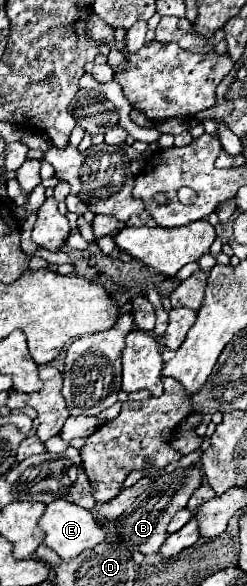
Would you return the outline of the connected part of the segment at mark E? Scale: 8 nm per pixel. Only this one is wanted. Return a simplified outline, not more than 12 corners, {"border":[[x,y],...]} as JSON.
{"border":[[64,499],[38,521],[64,561],[104,541],[92,513]]}

